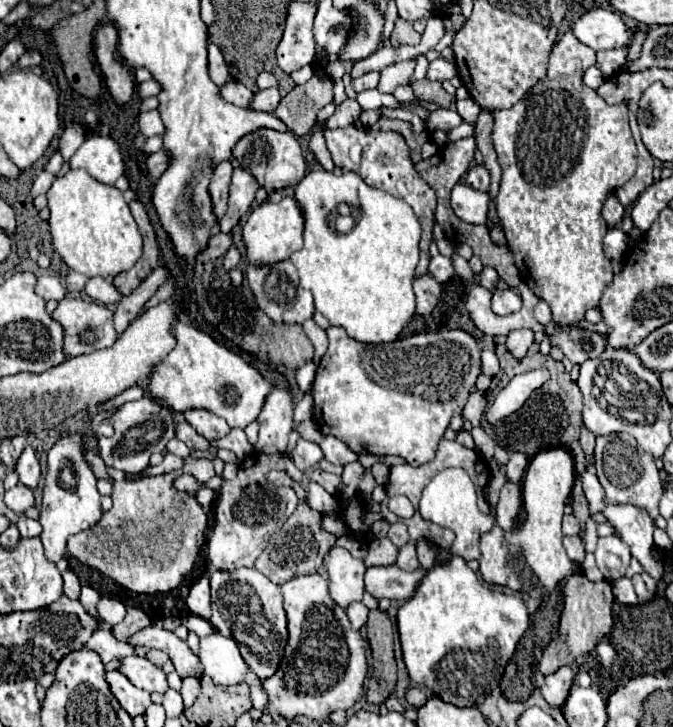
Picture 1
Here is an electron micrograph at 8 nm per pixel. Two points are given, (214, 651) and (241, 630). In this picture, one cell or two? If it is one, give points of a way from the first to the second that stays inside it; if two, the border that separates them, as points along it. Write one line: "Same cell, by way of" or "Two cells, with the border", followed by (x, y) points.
Two cells, with the border (215, 630), (220, 632), (222, 636), (232, 636), (238, 642), (244, 660), (262, 681)

